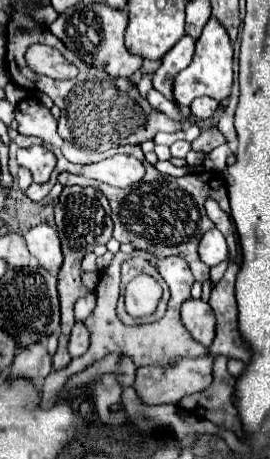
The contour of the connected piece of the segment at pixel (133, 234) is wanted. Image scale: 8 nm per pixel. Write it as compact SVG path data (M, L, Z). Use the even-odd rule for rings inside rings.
M144 162L144 166L146 166L146 176L142 178L142 182L134 186L120 190L120 188L96 184L110 200L114 238L118 242L130 242L136 248L142 248L142 244L150 244L146 250L152 252L154 256L178 254L186 258L190 270L194 272L194 278L206 282L210 276L210 268L198 258L198 240L206 230L214 228L214 222L210 222L210 218L206 216L204 200L208 196L228 198L228 188L224 184L222 174L194 172L182 178L174 178L174 176L160 174L148 162ZM168 244L178 244L178 246L168 246Z

